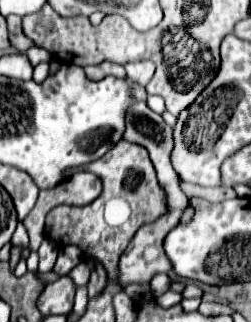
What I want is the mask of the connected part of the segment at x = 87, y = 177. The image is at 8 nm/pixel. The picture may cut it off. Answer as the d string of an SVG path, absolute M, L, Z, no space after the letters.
M77 171L75 175L69 177L69 181L65 179L57 187L41 191L37 205L23 219L23 223L29 231L29 239L31 239L29 251L33 251L33 253L39 251L39 245L45 239L45 235L41 235L43 233L43 221L53 207L57 207L57 205L83 207L83 205L93 203L93 199L97 199L99 195L101 195L101 179L89 171Z

